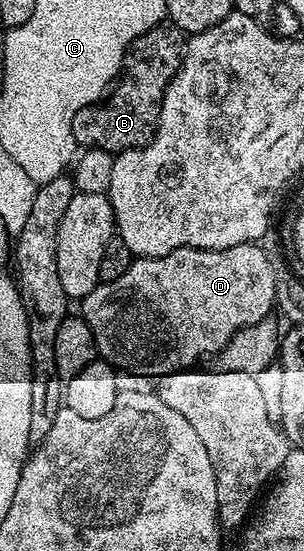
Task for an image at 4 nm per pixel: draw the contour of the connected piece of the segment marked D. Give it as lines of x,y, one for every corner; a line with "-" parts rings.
254,242
232,246
231,248
221,248
220,250
212,250
211,248
177,248
175,252
169,252
166,256
138,258
130,265
130,269
127,272
120,274
120,278
116,278
107,284
99,282
88,295
81,297
80,304
82,304
82,309
80,309
80,315
83,320
88,322
88,326
92,330
94,341
98,347
98,356
119,369
131,368
134,372
143,372
146,376
154,376
153,378
161,378
179,370
190,370
197,365
194,363
201,356
217,357
236,332
247,325
258,324
271,315
270,311
275,311
278,298
278,276
275,272
276,264
270,260
273,260
271,253
266,252
263,247

